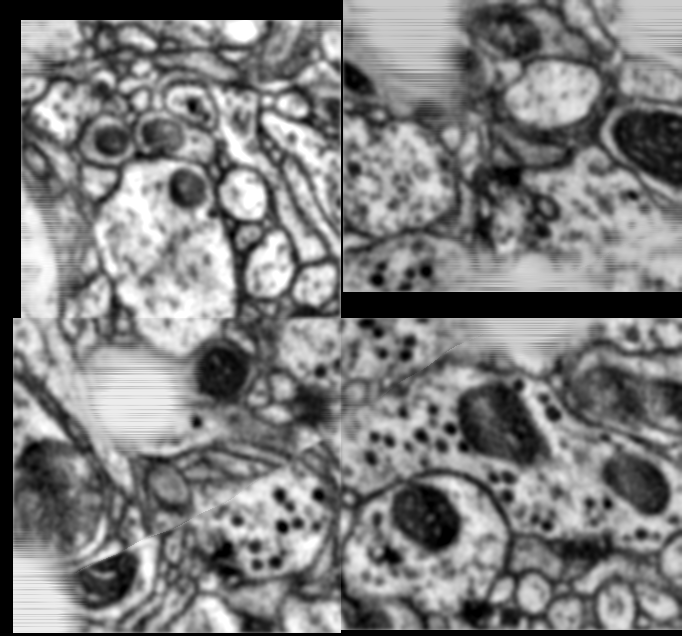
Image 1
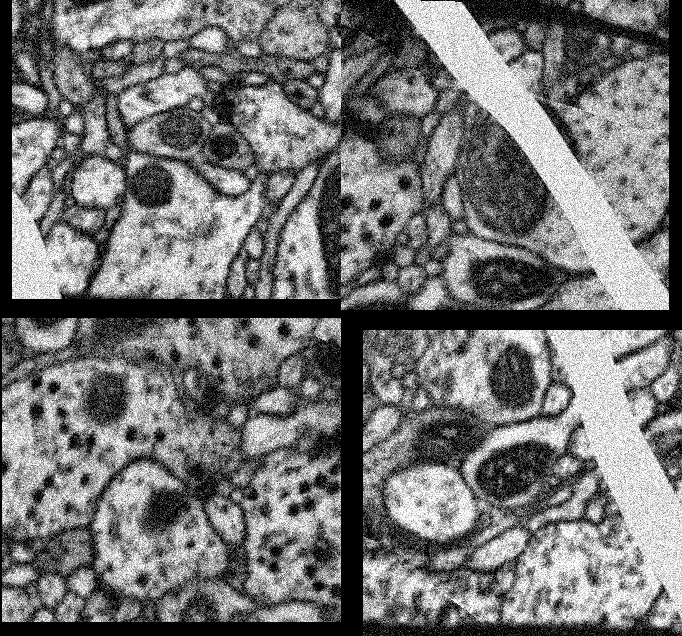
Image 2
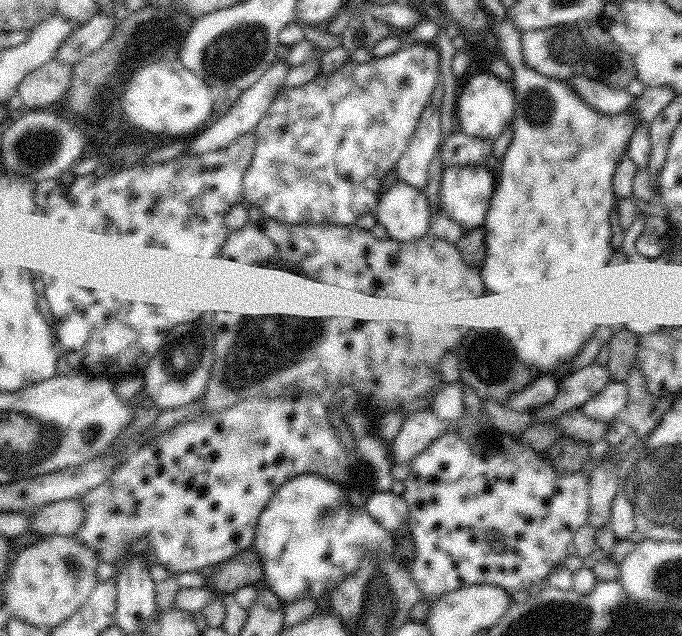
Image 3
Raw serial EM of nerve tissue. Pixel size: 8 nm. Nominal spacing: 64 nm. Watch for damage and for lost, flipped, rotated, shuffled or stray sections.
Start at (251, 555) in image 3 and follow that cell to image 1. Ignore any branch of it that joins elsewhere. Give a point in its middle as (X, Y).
(528, 553)

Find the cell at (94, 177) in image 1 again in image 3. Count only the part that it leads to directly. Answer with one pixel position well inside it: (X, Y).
(607, 100)

